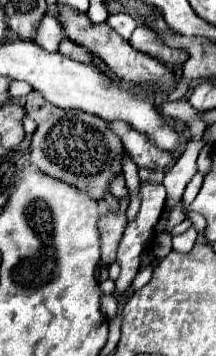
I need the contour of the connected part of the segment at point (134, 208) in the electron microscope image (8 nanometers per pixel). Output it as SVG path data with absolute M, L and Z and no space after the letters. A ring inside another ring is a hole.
M124 152L122 159L122 170L125 176L126 187L129 190L130 203L126 212L127 221L131 222L136 217L140 207L138 167L132 161L128 152Z

